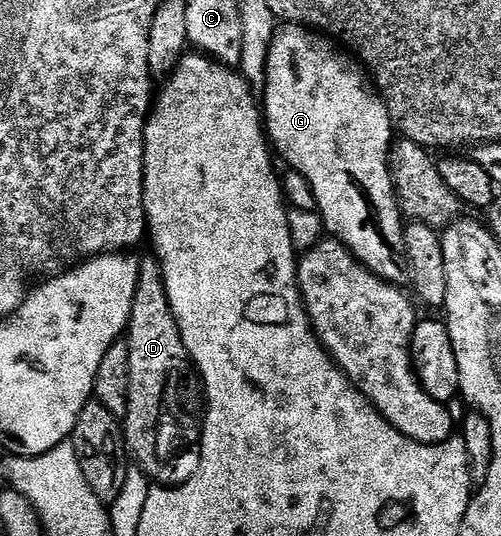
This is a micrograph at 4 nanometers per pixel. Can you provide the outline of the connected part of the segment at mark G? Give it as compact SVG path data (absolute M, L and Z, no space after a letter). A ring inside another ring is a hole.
M292 23L280 26L274 33L272 47L268 53L268 78L263 90L263 117L267 126L267 135L280 155L290 164L289 167L304 175L311 183L317 200L317 212L325 223L325 228L336 240L341 241L349 248L361 264L368 267L372 273L379 275L385 281L401 283L407 277L407 256L405 253L405 225L401 202L397 200L397 186L393 184L393 171L391 168L391 154L395 143L395 126L386 107L385 101L376 90L365 67L354 56L345 52L332 38L325 36L318 30L308 26Z

